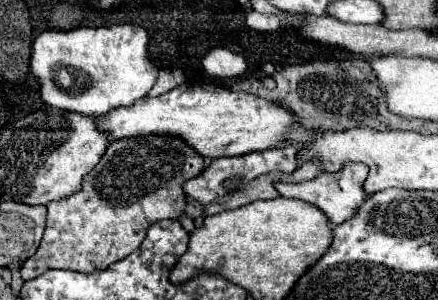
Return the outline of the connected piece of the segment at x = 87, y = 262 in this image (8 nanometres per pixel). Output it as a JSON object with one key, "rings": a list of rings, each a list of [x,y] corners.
{"rings":[[[149,134],[149,138],[121,138],[121,142],[111,142],[101,162],[83,178],[83,188],[63,200],[47,204],[47,226],[37,252],[27,258],[21,266],[23,280],[33,280],[47,268],[69,268],[77,272],[93,272],[105,268],[125,256],[129,256],[143,242],[145,232],[153,222],[163,218],[181,218],[185,206],[185,194],[177,198],[177,190],[183,190],[183,182],[201,174],[205,168],[205,158],[191,150],[187,142],[173,136]]]}

